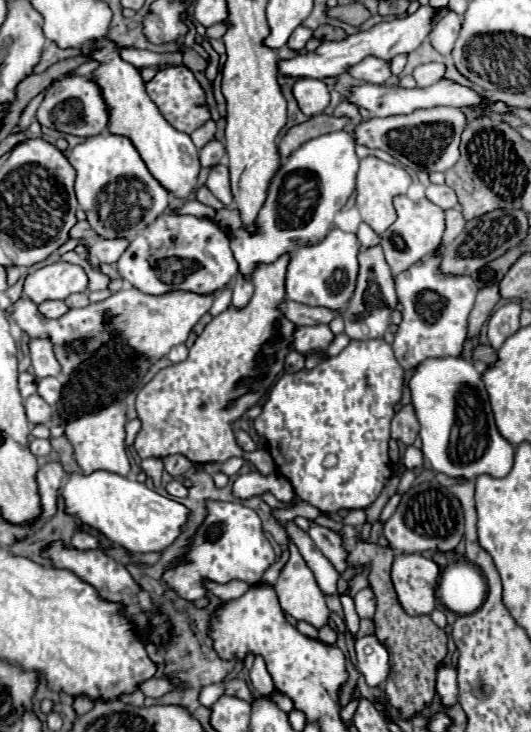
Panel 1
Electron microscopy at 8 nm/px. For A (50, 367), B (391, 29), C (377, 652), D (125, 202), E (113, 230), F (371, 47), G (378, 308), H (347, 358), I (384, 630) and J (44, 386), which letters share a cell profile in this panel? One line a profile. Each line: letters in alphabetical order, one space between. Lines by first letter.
A
B F
C
D E
G
H
I
J

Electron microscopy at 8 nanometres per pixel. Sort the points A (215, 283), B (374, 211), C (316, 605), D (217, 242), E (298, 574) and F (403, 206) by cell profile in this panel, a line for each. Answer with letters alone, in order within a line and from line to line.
A D
B
C E
F

